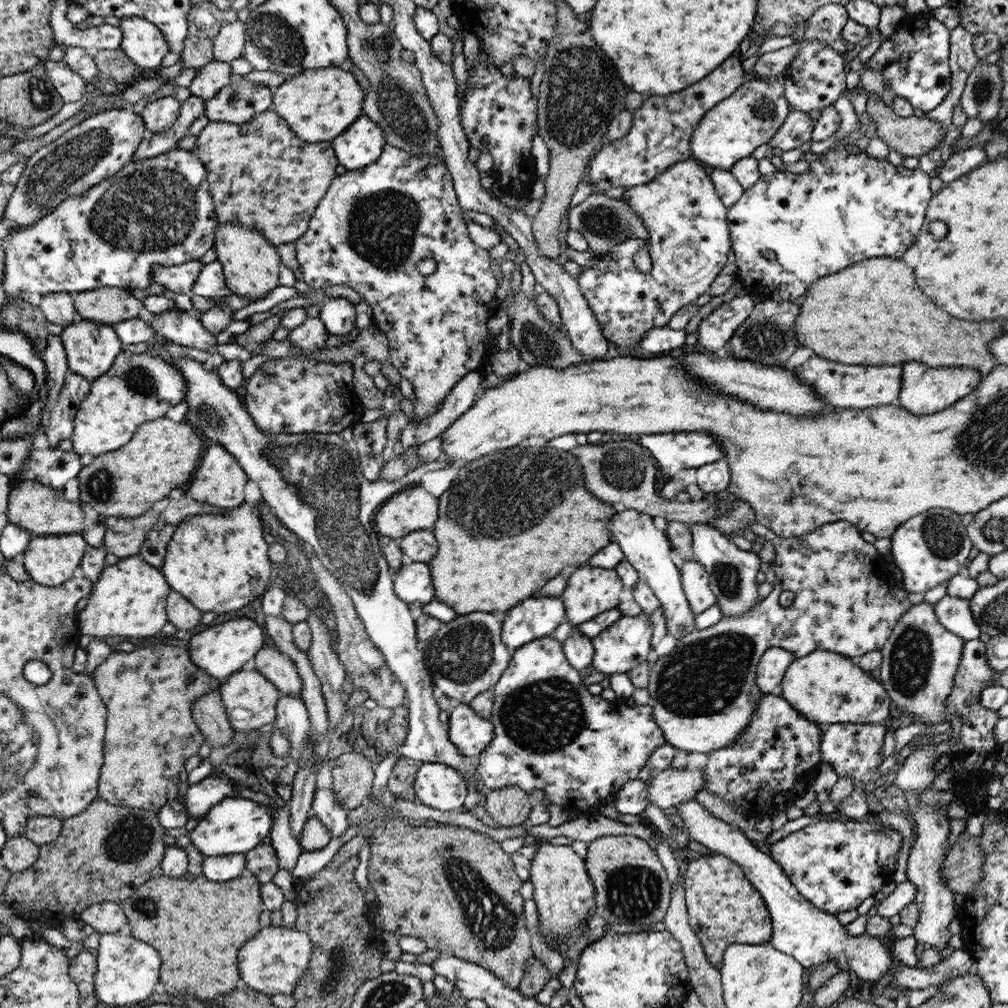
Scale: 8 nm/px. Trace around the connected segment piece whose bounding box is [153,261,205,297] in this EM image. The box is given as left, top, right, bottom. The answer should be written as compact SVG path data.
M189 261L185 264L163 268L158 267L153 272L154 282L165 286L166 290L187 294L192 297L192 287L205 265L202 262Z

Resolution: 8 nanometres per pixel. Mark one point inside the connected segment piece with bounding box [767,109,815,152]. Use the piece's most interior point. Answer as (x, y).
(798, 128)

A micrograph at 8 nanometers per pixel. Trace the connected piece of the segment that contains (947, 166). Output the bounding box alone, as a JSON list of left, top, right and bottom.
[939,145,988,183]

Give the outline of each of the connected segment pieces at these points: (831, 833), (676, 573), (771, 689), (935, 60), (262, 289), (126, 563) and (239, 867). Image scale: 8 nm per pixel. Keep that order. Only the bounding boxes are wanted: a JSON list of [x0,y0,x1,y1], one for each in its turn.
[[770,812,904,916],[606,508,696,640],[757,647,796,695],[863,16,951,113],[214,222,280,303],[81,555,170,638],[202,854,247,882]]

